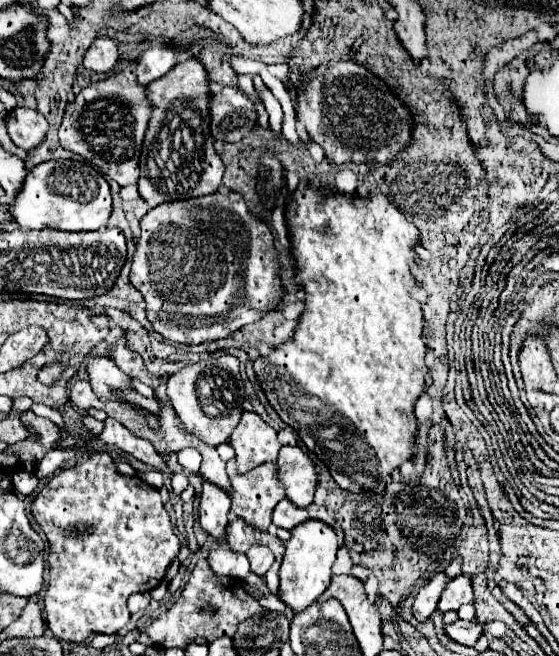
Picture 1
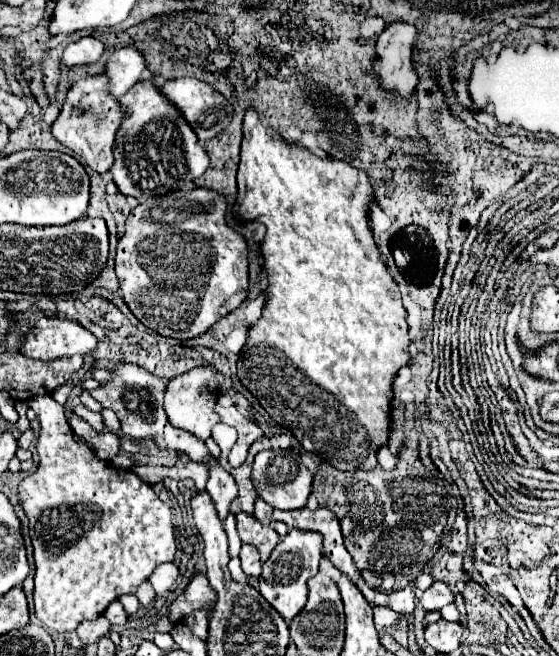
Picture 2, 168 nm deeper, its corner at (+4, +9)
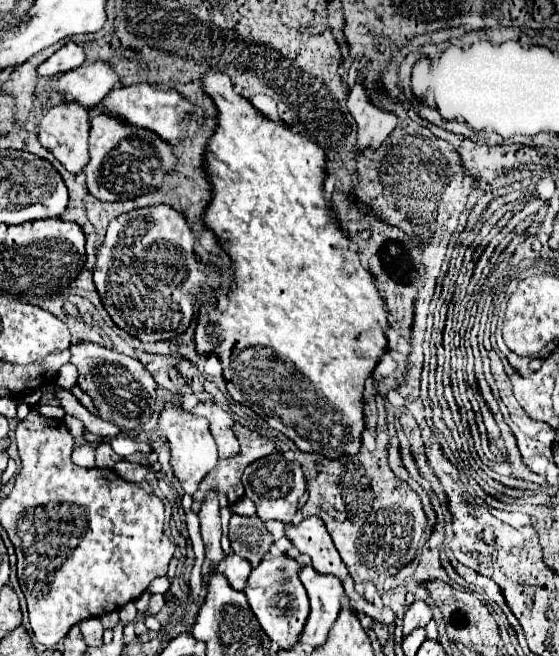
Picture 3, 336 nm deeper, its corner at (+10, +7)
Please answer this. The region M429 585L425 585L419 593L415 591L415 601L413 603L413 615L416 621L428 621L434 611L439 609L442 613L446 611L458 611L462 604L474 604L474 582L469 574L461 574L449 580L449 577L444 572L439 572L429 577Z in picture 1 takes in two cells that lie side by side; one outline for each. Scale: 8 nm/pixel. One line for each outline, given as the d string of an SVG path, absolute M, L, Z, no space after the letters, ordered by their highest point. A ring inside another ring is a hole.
M439 572L429 577L429 585L425 585L419 593L415 591L415 601L413 603L413 615L416 621L428 621L434 611L438 609L437 605L443 590L447 587L449 577L444 572Z
M461 574L447 582L437 605L442 613L458 611L462 604L474 604L474 582L469 574Z

